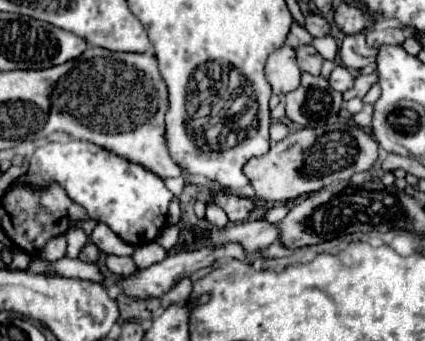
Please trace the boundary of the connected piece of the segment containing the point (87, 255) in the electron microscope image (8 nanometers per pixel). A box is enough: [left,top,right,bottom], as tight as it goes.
[79,241,101,263]

